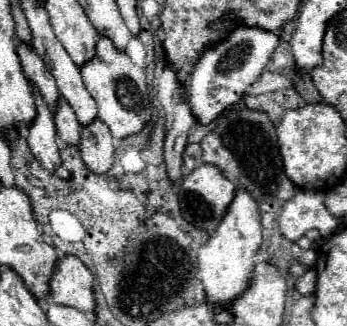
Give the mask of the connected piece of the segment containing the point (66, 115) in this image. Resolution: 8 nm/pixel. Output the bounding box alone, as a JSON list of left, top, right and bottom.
[54,98,82,146]

